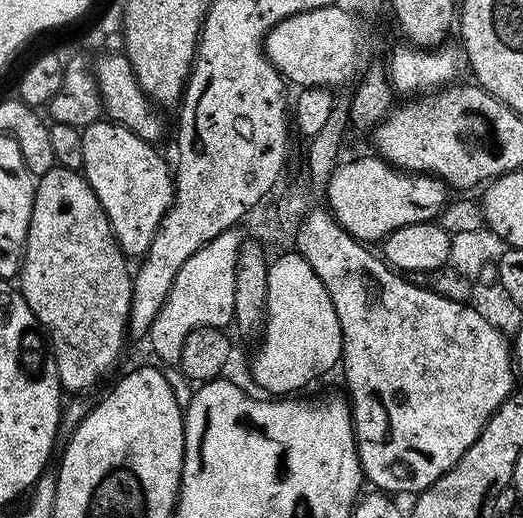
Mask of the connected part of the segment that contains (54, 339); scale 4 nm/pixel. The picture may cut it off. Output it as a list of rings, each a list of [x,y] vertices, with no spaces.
[[[56,165],[52,167],[49,173],[45,173],[38,178],[35,187],[33,213],[29,221],[29,233],[24,247],[23,265],[17,276],[17,283],[25,297],[26,304],[29,305],[29,309],[33,310],[35,319],[38,320],[40,328],[44,331],[50,343],[51,358],[57,365],[59,381],[64,388],[87,387],[90,383],[98,381],[99,371],[103,371],[106,367],[111,367],[115,363],[114,351],[123,343],[123,331],[125,335],[127,315],[131,312],[131,284],[133,279],[130,274],[123,275],[123,259],[125,259],[125,255],[124,252],[119,250],[115,235],[111,232],[111,222],[102,211],[102,207],[93,193],[92,187],[89,186],[85,175]]]

